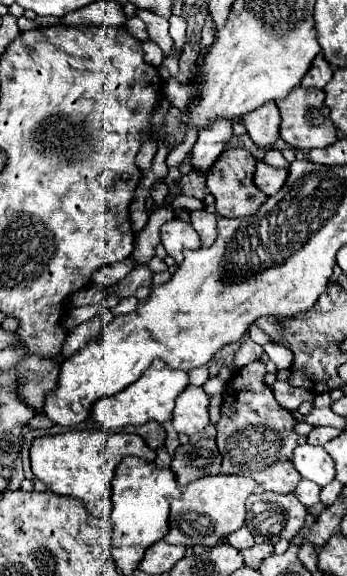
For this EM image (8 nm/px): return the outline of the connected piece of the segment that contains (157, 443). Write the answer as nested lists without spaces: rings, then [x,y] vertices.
[[[145,423],[145,425],[141,425],[141,427],[133,427],[133,433],[135,435],[141,435],[143,439],[145,439],[145,443],[151,447],[151,449],[159,449],[163,443],[165,443],[165,429],[163,429],[163,425],[159,425],[159,423]]]

